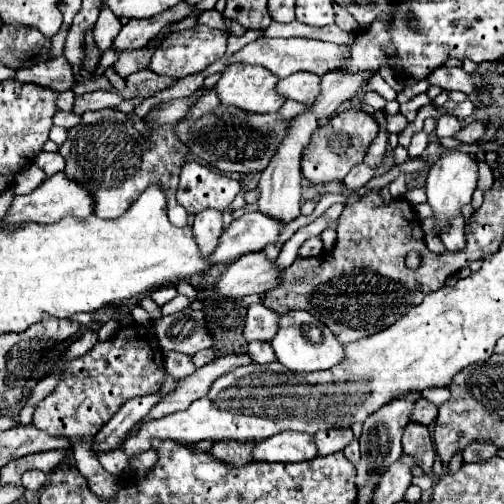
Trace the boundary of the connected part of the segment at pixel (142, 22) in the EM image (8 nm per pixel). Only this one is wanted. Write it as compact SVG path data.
M180 2L176 4L172 10L164 10L158 16L152 18L132 18L128 24L124 24L120 30L120 34L114 40L114 48L116 50L134 50L134 48L142 48L146 42L150 42L164 26L168 26L170 22L178 22L186 16L190 16L194 12L194 4L188 2Z

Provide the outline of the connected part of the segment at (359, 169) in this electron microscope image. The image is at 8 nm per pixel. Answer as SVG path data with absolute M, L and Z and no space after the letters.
M358 164L358 166L354 166L350 172L348 172L348 176L344 178L344 186L348 188L348 190L358 190L358 188L362 188L368 180L372 180L374 176L376 176L376 168L370 168L370 166L366 166L366 164Z

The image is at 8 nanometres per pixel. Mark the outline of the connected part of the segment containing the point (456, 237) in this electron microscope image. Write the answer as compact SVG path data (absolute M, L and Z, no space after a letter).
M458 216L454 218L450 230L446 230L444 234L440 234L440 240L444 242L444 246L450 250L450 252L458 252L466 246L466 234L464 234L464 218Z

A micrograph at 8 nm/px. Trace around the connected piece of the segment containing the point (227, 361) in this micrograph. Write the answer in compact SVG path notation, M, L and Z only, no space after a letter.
M246 354L222 356L222 358L216 358L216 360L208 362L206 366L198 368L194 374L190 374L188 378L178 382L178 388L172 394L168 394L168 398L164 398L158 406L154 406L150 410L148 420L150 418L162 418L162 416L172 414L176 410L188 408L190 402L202 398L210 390L210 386L216 378L220 378L222 374L226 374L228 370L232 370L236 366L244 366L244 364L250 364L250 362L252 360Z

